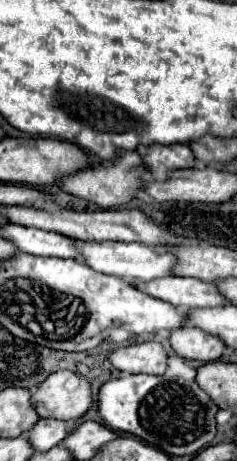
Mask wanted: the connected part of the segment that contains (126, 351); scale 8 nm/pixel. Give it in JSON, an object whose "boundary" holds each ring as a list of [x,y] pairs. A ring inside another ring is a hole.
{"boundary":[[[139,343],[119,347],[111,355],[111,363],[125,373],[163,375],[167,371],[167,351],[161,343]]]}

